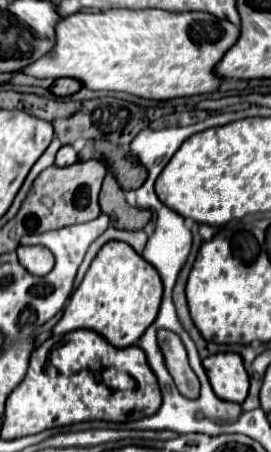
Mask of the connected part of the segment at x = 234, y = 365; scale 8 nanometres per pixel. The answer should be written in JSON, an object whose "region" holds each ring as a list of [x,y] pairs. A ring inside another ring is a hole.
{"region":[[[219,352],[203,360],[203,368],[209,376],[213,392],[221,400],[243,402],[249,392],[249,376],[243,366],[243,358],[233,352]]]}

